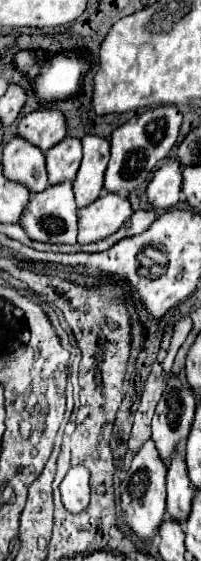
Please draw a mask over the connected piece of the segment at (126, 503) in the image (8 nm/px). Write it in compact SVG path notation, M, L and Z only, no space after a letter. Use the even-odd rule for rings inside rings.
M146 440L146 444L142 444L140 452L134 456L130 470L126 472L126 478L120 484L122 518L142 542L150 540L158 532L158 526L164 518L164 512L166 512L166 470L168 470L168 466L162 464L162 458L158 456L154 442Z

